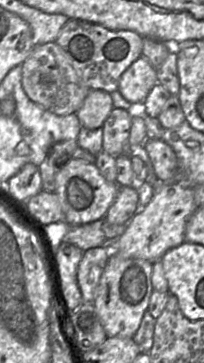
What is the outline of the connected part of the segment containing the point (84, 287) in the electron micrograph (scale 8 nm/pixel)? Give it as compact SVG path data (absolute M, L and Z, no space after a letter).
M95 247L84 251L77 268L77 282L83 303L93 303L100 277L110 256L110 250Z

